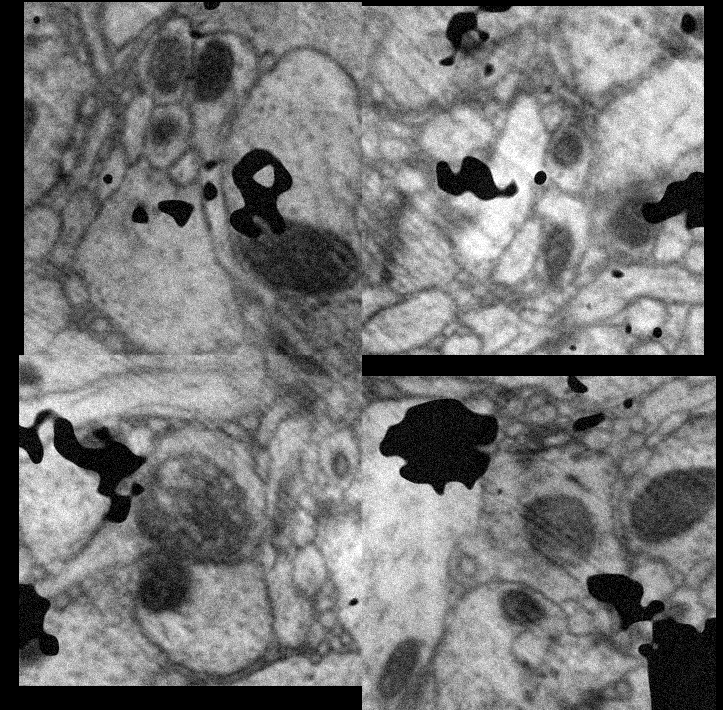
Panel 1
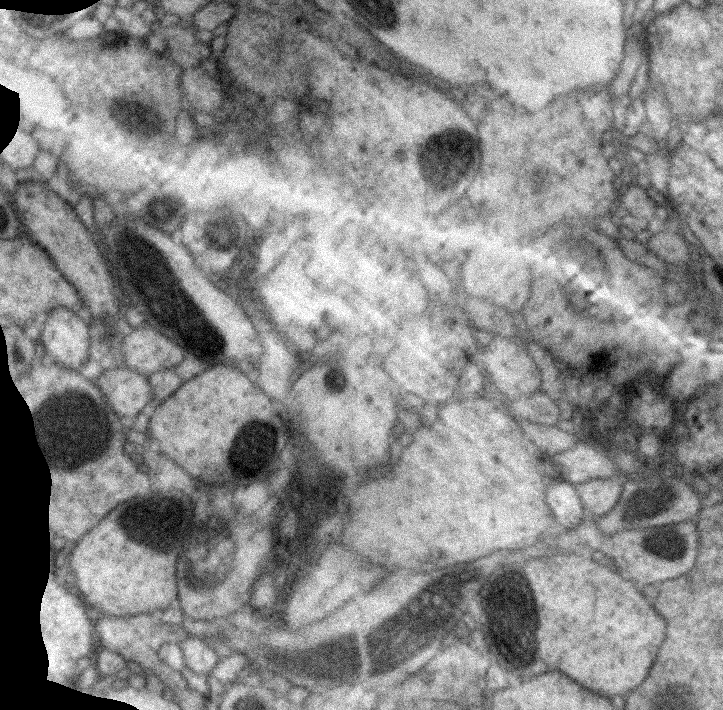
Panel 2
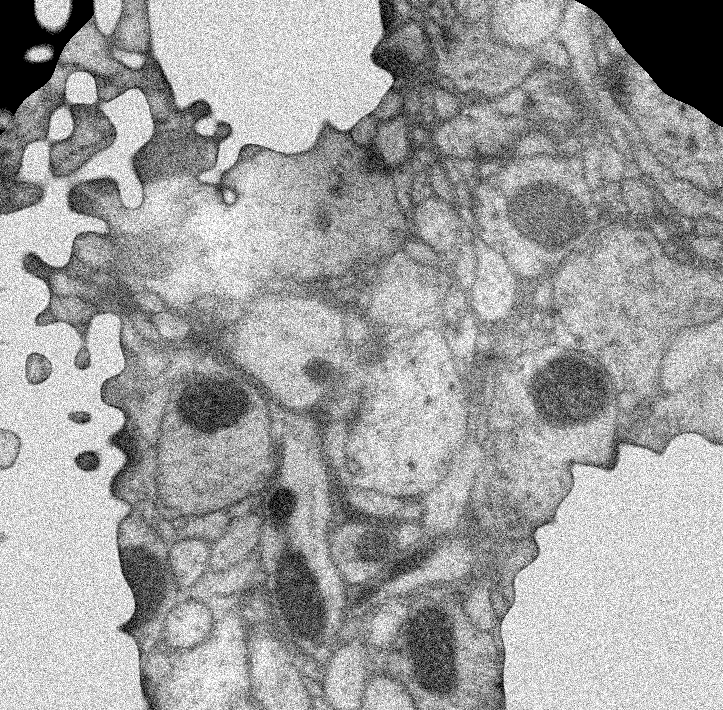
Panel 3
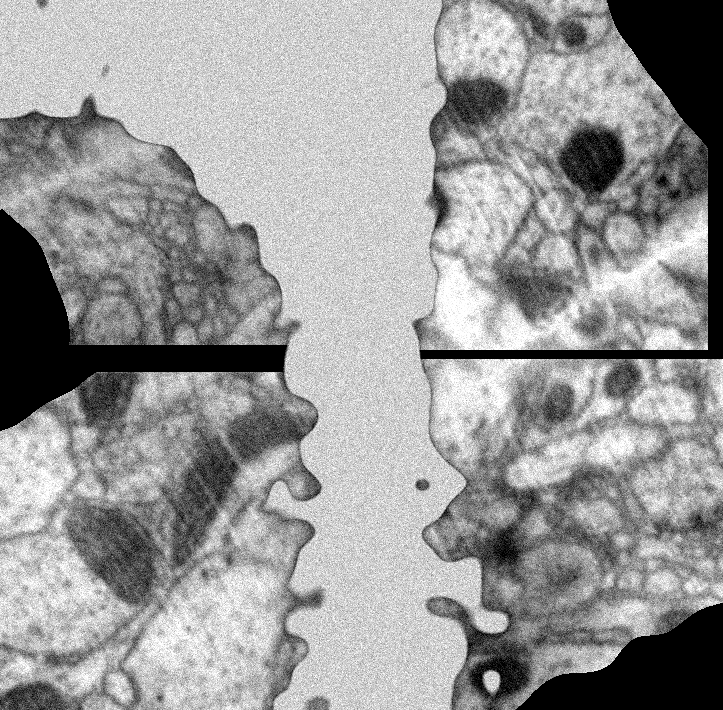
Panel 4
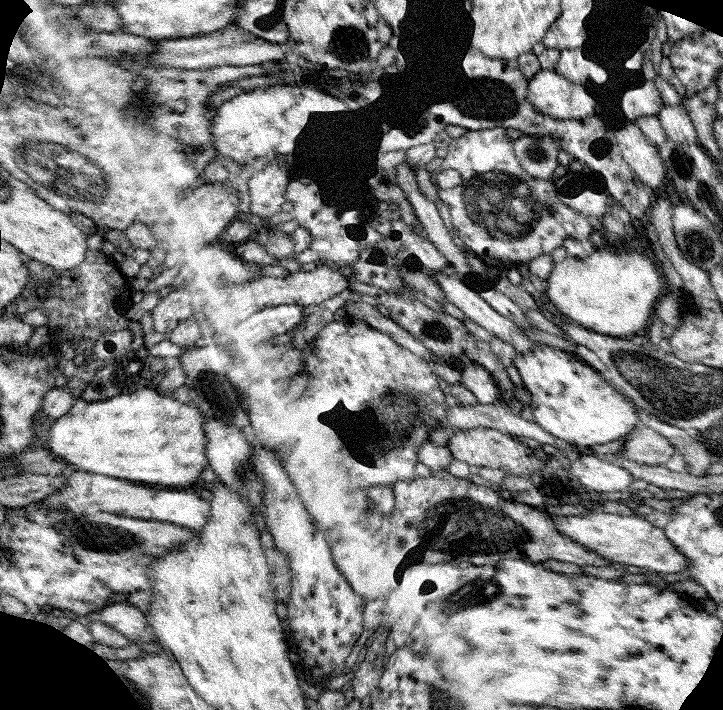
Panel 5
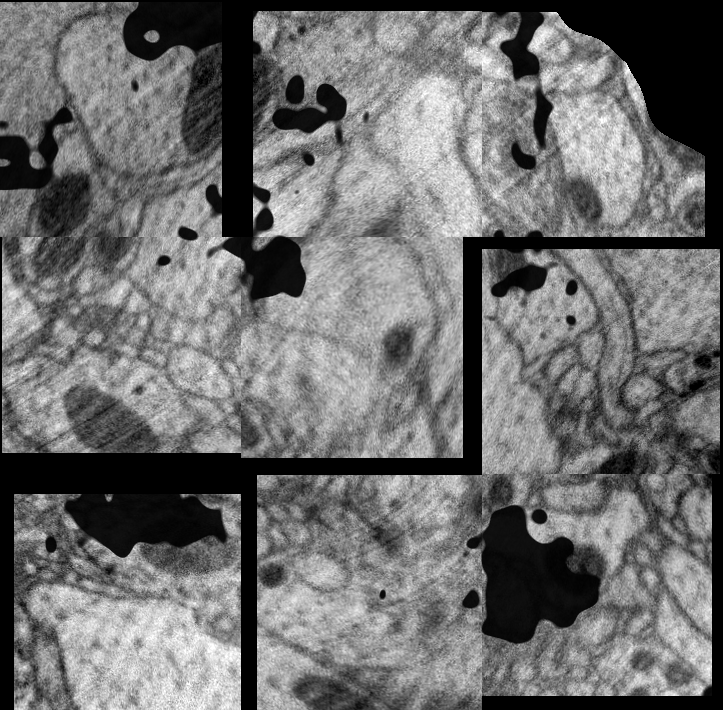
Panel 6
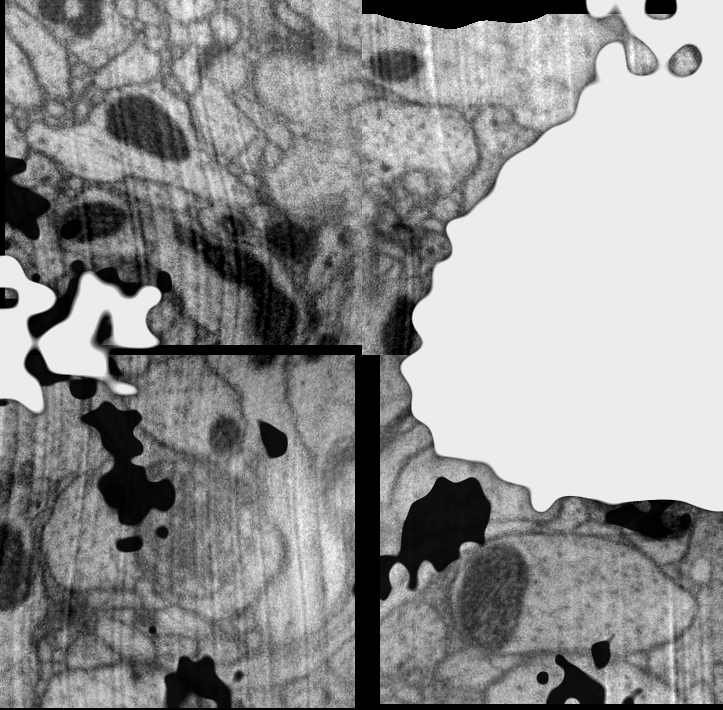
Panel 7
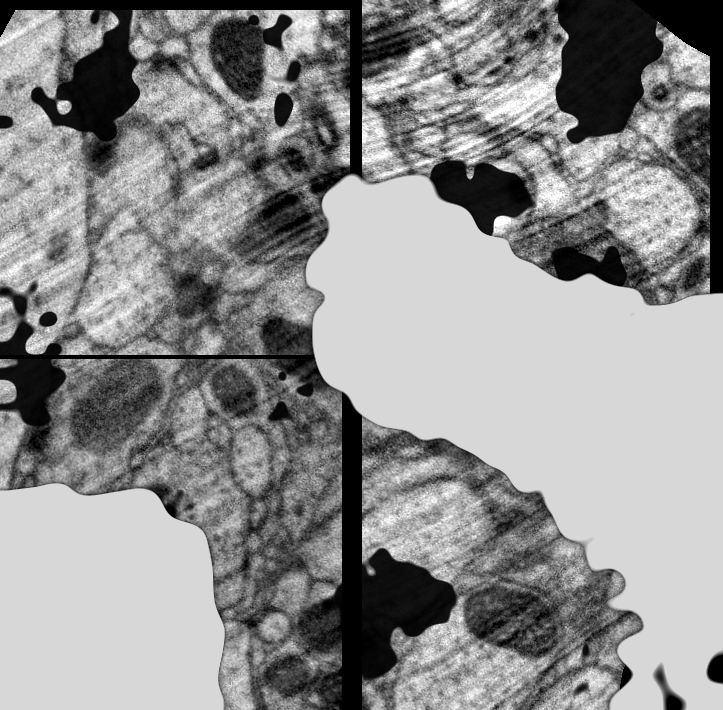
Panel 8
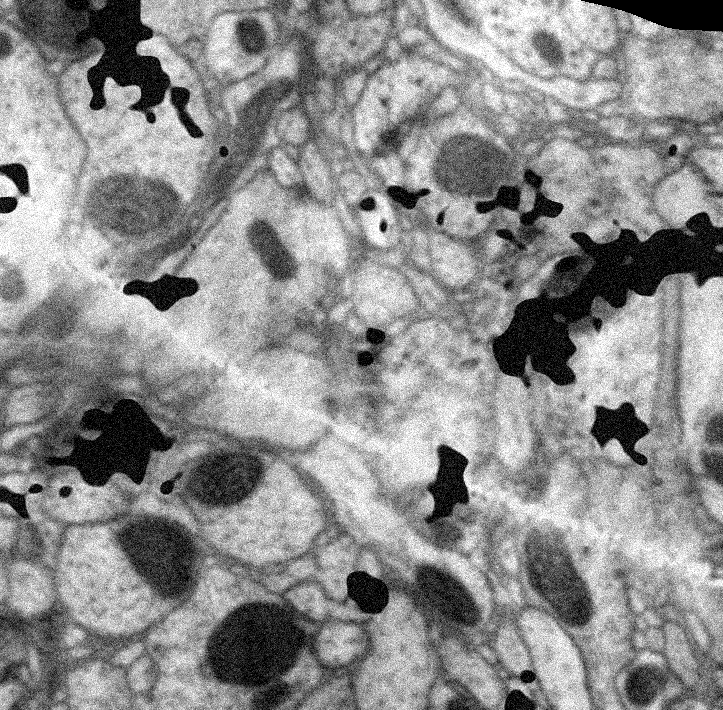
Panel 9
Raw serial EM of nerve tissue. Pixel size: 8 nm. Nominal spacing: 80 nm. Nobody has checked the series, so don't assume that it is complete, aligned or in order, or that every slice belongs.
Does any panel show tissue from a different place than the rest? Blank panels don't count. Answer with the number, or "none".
5

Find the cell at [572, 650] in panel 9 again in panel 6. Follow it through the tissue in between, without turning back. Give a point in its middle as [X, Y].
[707, 599]

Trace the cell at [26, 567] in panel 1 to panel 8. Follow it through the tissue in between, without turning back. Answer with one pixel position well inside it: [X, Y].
[467, 149]

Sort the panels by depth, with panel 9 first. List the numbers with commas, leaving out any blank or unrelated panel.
9, 3, 2, 4, 1, 6, 7, 8

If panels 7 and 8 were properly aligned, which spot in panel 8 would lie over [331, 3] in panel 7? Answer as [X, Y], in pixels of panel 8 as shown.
[60, 151]

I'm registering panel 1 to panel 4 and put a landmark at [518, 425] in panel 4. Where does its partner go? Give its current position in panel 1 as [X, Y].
[570, 103]

